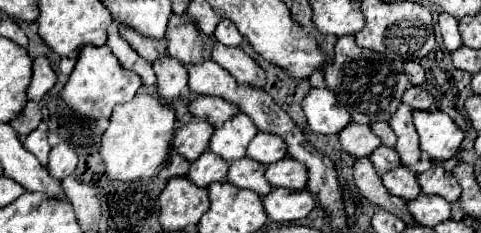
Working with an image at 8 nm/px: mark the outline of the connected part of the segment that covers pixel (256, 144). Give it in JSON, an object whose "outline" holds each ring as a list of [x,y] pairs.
{"outline":[[[257,132],[257,136],[251,140],[247,150],[249,150],[247,152],[249,158],[255,158],[257,162],[263,164],[273,164],[287,156],[287,144],[277,134],[269,134],[269,132]]]}

